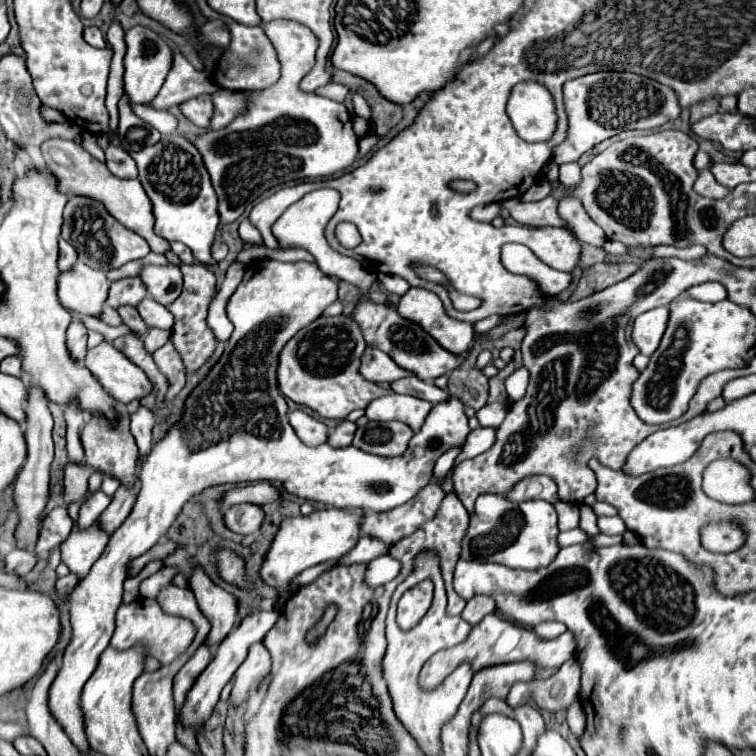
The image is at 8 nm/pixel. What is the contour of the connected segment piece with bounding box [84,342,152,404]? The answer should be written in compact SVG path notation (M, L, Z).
M100 342L96 348L88 350L84 364L92 374L96 374L96 380L104 386L104 390L120 404L140 400L152 388L144 370L132 364L110 342Z

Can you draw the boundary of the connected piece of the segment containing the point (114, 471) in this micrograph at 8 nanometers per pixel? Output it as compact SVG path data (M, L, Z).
M124 412L120 416L120 424L112 426L106 418L90 418L80 434L82 446L86 448L86 464L94 470L100 470L102 474L108 474L116 478L122 486L134 486L138 482L138 448L136 442L128 430L130 416Z

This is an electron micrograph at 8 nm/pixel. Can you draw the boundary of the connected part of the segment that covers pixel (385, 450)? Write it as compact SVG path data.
M368 422L356 430L352 446L378 456L400 456L412 436L414 432L404 422Z

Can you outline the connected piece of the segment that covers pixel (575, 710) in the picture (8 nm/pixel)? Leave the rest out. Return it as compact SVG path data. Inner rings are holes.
M574 702L572 706L568 706L568 710L566 710L566 722L568 722L568 728L576 736L580 736L584 732L584 712L582 712L582 708L580 708L578 702Z

